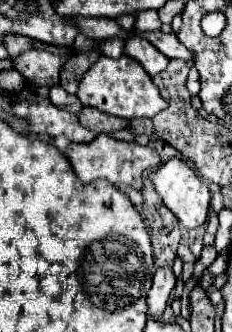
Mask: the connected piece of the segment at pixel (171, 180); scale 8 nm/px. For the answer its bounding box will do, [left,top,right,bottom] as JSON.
[150,157,210,229]

